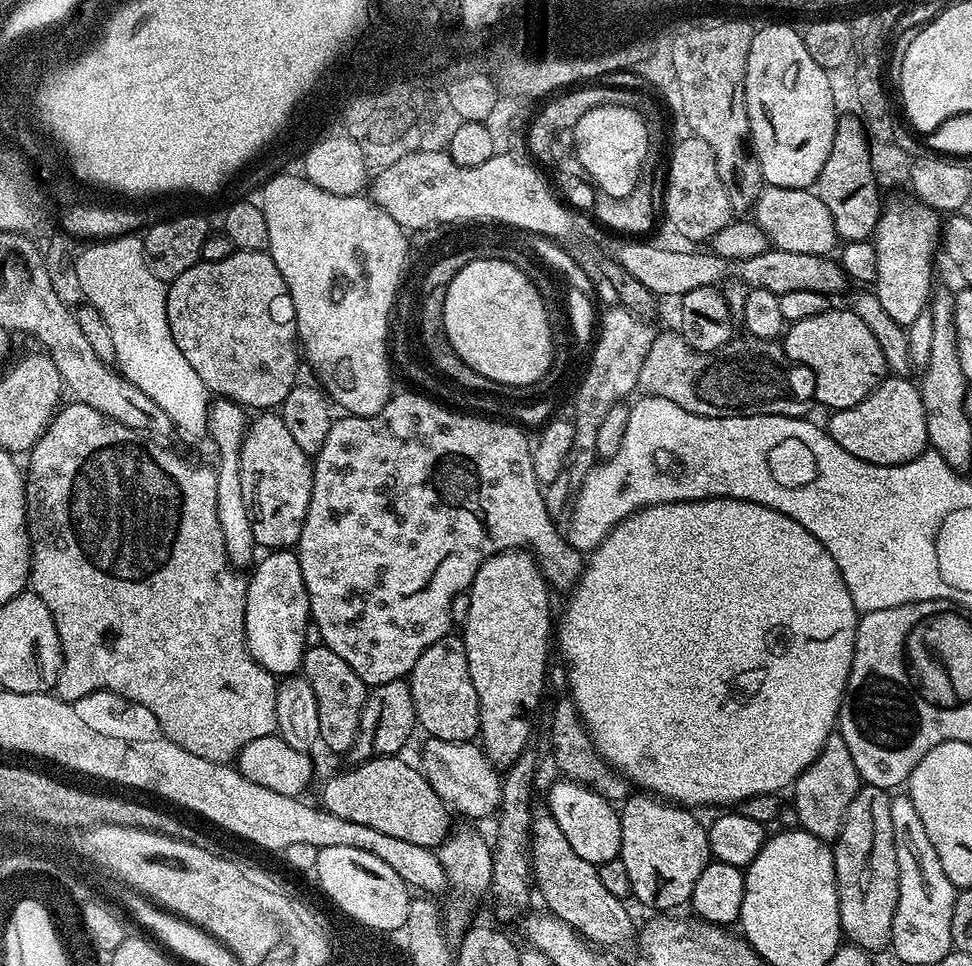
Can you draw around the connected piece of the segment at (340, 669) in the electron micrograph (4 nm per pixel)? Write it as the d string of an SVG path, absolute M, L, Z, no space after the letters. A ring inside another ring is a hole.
M316 642L305 647L302 675L308 680L314 690L318 704L319 743L328 747L332 752L347 754L355 742L359 732L360 719L366 697L366 685L334 650L330 650L323 642Z

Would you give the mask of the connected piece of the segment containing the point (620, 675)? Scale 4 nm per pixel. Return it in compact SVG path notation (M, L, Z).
M730 498L687 500L673 504L655 504L649 508L641 508L632 516L627 516L587 557L584 573L581 574L574 591L567 597L569 600L568 605L564 608L564 613L561 616L559 613L558 616L560 652L564 655L565 666L568 667L568 688L572 691L570 699L579 710L584 727L588 729L594 746L600 751L600 757L606 763L611 764L617 772L624 775L625 780L631 782L635 787L637 784L640 787L637 789L679 806L696 806L692 804L736 806L741 800L749 800L752 796L770 794L771 792L780 794L783 793L782 790L787 784L788 787L795 785L796 779L814 762L814 758L818 758L822 746L828 741L828 737L833 735L840 718L840 705L844 703L844 694L848 691L848 679L854 658L858 613L850 598L850 590L845 588L844 575L836 571L834 558L830 558L830 554L824 549L822 542L818 542L818 538L814 538L814 534L810 534L810 530L798 526L798 522L794 522L794 518L790 518L786 514L778 514L778 510L770 510L761 504L746 502L745 500L731 500Z

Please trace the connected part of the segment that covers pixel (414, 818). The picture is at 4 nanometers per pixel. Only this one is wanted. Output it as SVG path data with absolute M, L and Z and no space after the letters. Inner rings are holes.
M399 755L376 756L349 767L349 772L330 777L320 792L319 803L339 818L435 850L450 835L453 813L449 805L438 798L423 771L415 763L407 764L400 759Z

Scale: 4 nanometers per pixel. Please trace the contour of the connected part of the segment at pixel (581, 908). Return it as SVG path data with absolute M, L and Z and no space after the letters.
M542 808L535 809L532 815L530 866L535 889L539 890L545 909L568 923L587 941L598 946L614 946L635 937L636 925L626 908L627 903L604 889L598 876L598 866L578 857L570 842L563 837L552 813Z

